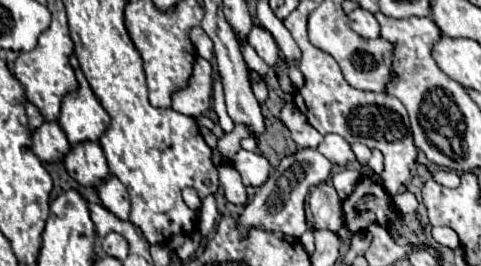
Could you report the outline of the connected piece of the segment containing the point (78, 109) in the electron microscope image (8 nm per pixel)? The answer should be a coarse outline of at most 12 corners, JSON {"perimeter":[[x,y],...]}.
{"perimeter":[[80,69],[78,88],[60,106],[58,124],[70,144],[96,142],[108,112]]}

